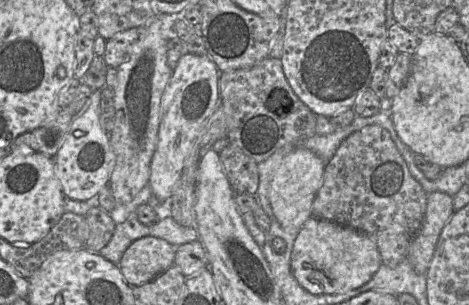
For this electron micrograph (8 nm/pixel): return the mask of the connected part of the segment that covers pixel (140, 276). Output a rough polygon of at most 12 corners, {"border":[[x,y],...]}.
{"border":[[153,236],[132,242],[118,263],[131,287],[174,265],[175,248]]}

